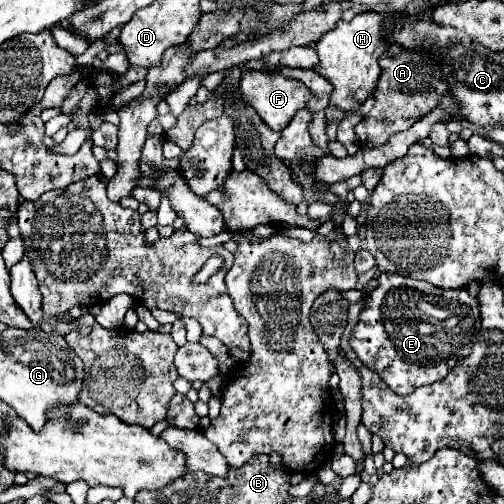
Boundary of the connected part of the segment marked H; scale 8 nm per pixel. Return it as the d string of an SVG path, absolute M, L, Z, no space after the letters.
M364 12L352 18L350 22L340 20L328 34L320 38L316 44L320 66L316 68L324 78L328 78L334 86L330 104L342 110L358 108L366 96L370 96L376 88L376 80L380 76L378 58L386 52L388 46L388 28L386 16L376 12Z

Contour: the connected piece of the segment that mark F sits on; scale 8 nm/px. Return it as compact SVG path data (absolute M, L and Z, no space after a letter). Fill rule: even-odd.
M242 70L240 80L240 92L244 100L248 100L254 110L260 114L260 118L272 128L272 130L284 130L288 122L294 118L294 114L302 108L306 108L310 94L308 88L302 82L296 82L292 78L286 78L280 72L262 72L262 70Z

